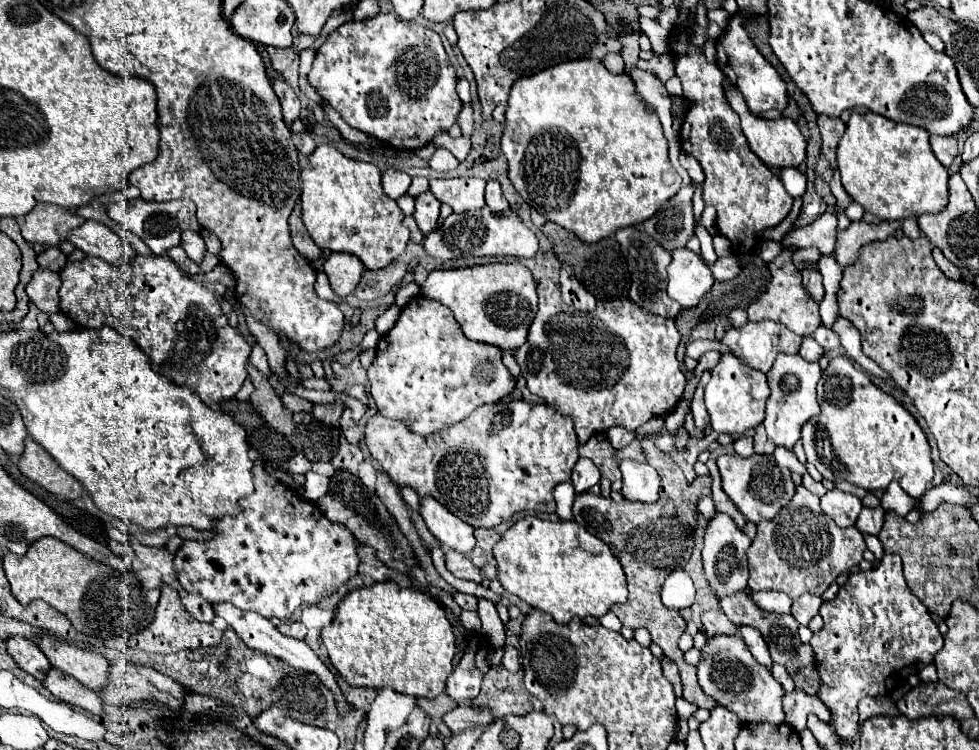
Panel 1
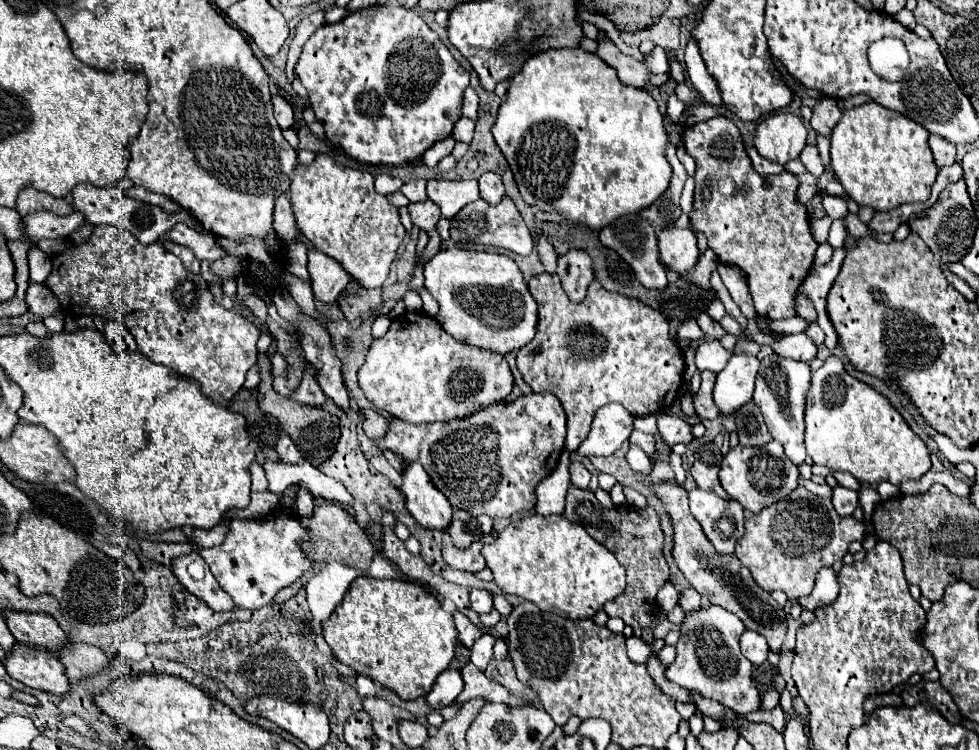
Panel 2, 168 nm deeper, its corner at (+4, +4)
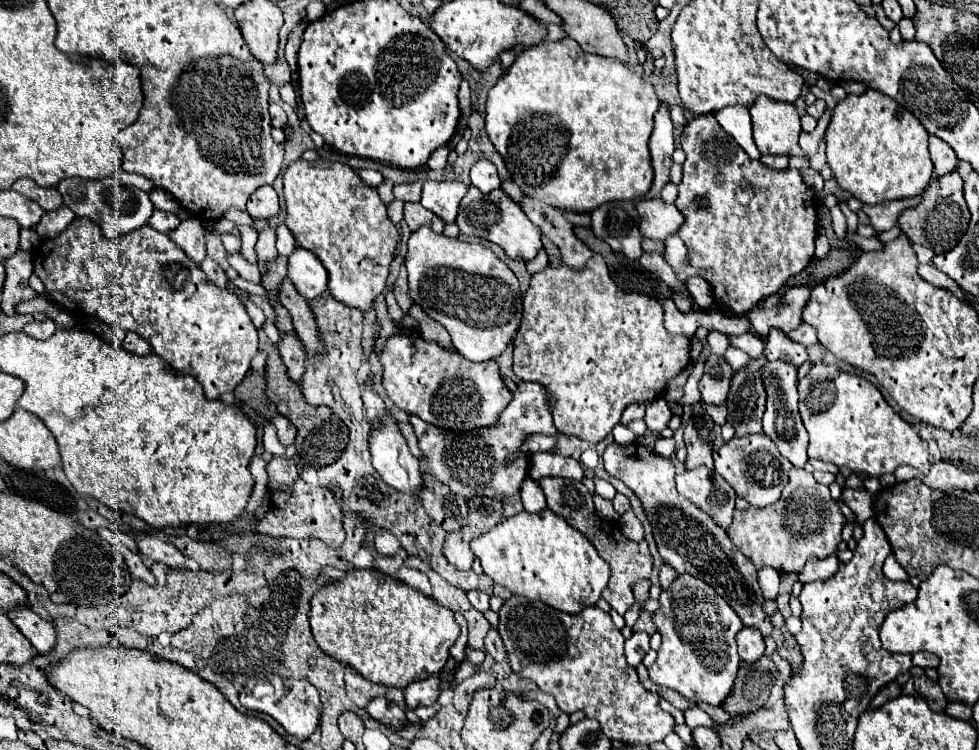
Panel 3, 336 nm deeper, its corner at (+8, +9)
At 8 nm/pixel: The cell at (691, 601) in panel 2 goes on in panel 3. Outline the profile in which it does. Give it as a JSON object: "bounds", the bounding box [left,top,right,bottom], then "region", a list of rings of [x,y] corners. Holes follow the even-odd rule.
{"bounds":[659,563,677,589],"region":[[[663,563],[663,565],[661,565],[661,571],[659,571],[659,581],[661,581],[661,587],[663,587],[663,589],[667,589],[675,577],[677,577],[677,571],[673,571],[667,563]]]}

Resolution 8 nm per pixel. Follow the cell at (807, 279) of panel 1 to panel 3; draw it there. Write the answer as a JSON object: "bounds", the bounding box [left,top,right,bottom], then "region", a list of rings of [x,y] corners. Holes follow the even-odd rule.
{"bounds":[747,285,809,337],"region":[[[809,285],[789,287],[783,293],[783,305],[781,307],[773,307],[773,309],[755,307],[747,315],[747,319],[755,327],[755,331],[763,337],[769,333],[769,329],[779,329],[783,333],[789,333],[801,325],[801,313],[803,313],[803,307],[805,307],[809,297]]]}

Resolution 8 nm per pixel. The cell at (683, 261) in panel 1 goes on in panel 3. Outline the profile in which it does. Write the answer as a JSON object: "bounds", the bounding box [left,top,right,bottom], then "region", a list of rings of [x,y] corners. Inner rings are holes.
{"bounds":[635,197,683,239],"region":[[[661,197],[657,199],[641,199],[635,201],[635,207],[641,215],[641,235],[651,239],[667,239],[677,233],[683,223],[681,211],[673,203],[665,203]]]}

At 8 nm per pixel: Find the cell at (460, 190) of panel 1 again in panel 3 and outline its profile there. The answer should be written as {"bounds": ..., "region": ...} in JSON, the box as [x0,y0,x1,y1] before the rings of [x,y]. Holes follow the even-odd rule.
{"bounds":[421,181,467,223],"region":[[[427,181],[423,185],[421,205],[433,211],[443,223],[453,223],[457,217],[457,207],[467,187],[461,181]]]}

